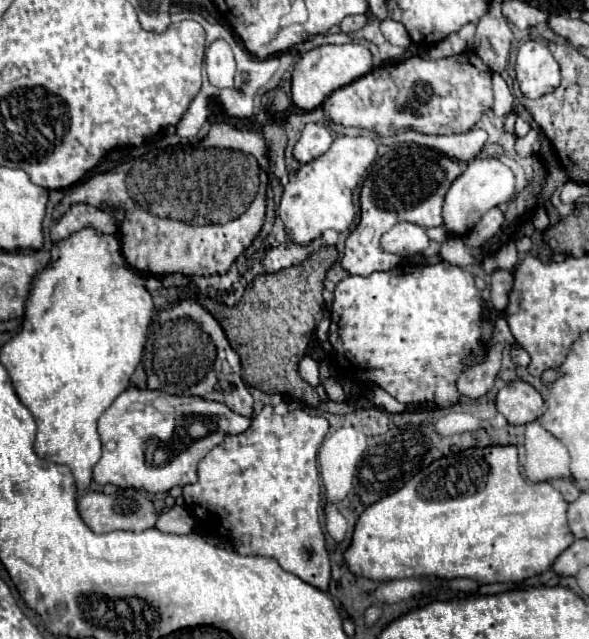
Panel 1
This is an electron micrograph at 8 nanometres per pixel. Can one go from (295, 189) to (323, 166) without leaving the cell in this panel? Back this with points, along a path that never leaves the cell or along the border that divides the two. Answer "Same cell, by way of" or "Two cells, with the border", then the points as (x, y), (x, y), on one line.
Same cell, by way of (311, 182)

